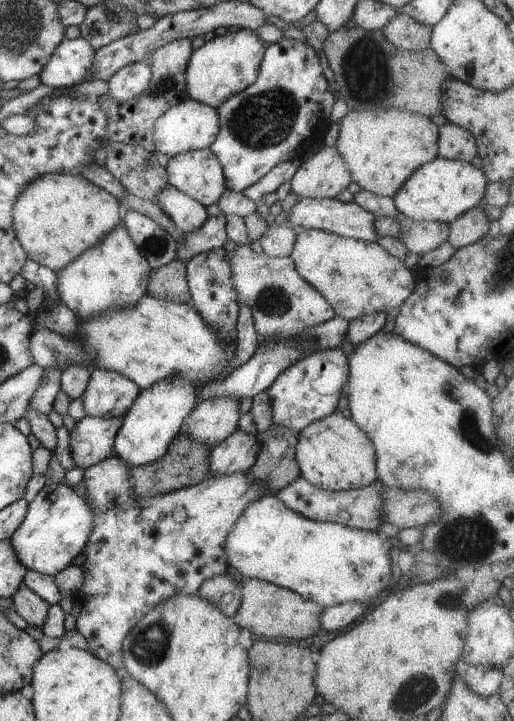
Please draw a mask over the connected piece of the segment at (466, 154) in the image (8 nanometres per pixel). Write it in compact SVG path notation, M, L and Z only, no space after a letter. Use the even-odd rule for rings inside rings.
M450 122L439 127L438 157L471 162L477 155L474 135L466 128Z

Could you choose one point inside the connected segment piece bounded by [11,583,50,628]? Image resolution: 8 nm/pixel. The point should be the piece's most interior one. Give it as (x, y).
(34, 609)

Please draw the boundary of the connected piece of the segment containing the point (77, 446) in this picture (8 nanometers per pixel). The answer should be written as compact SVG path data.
M85 416L70 431L70 452L74 464L90 468L112 454L112 442L122 426L123 418Z

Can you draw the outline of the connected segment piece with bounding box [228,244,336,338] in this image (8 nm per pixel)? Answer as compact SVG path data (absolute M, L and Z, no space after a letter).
M239 245L236 250L228 251L228 262L232 270L232 286L236 290L239 300L252 309L255 330L257 336L286 336L294 338L300 336L304 330L328 322L336 314L330 303L314 288L306 282L296 270L294 261L288 257L271 257L266 254L254 252L250 245Z

